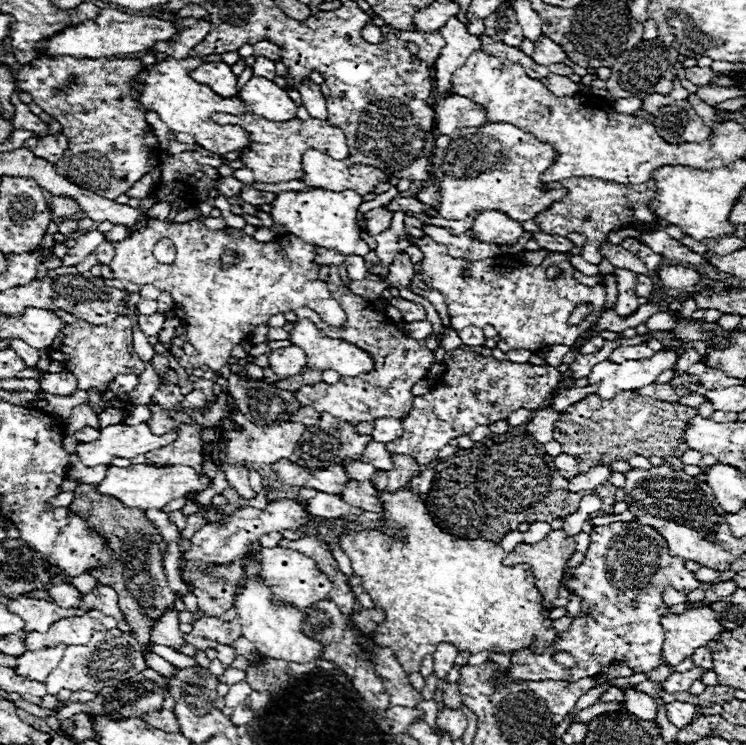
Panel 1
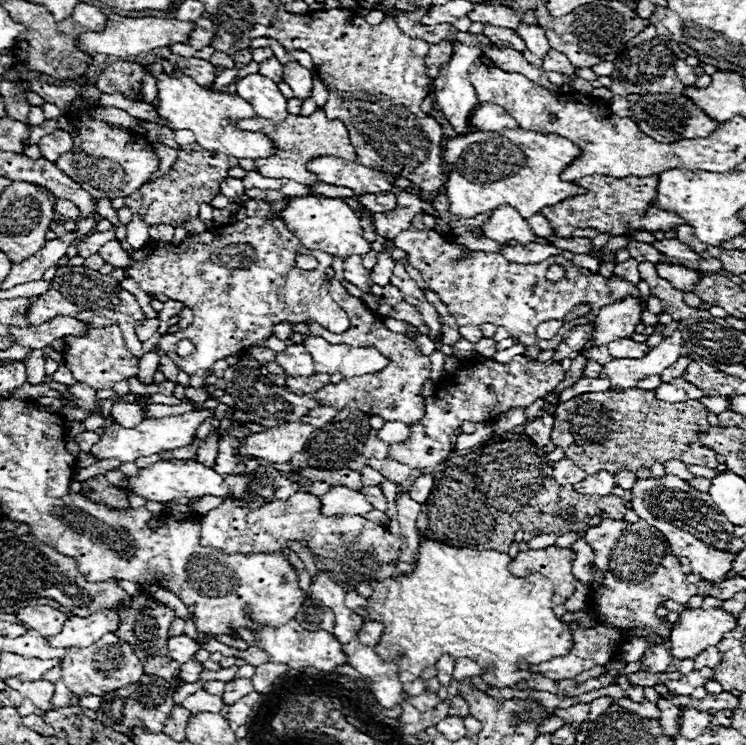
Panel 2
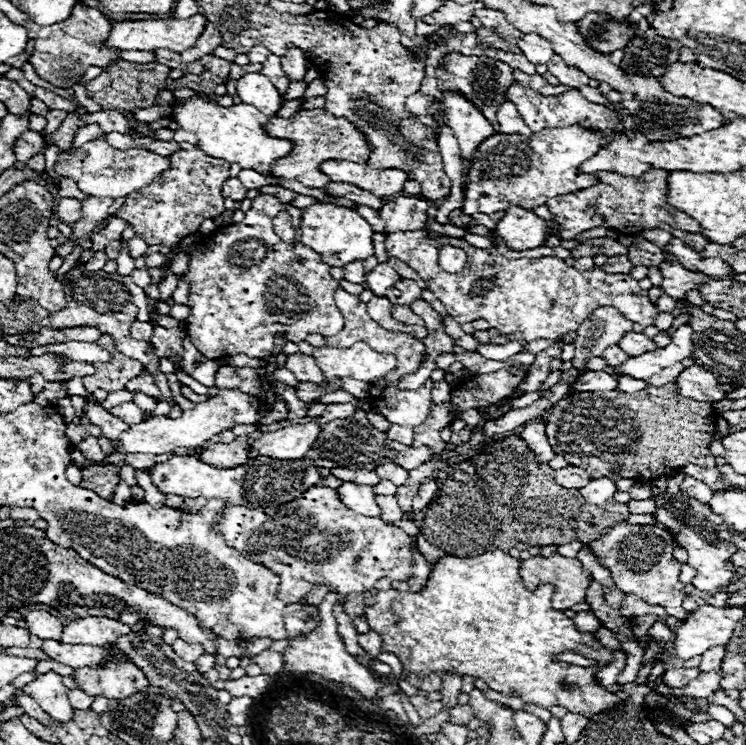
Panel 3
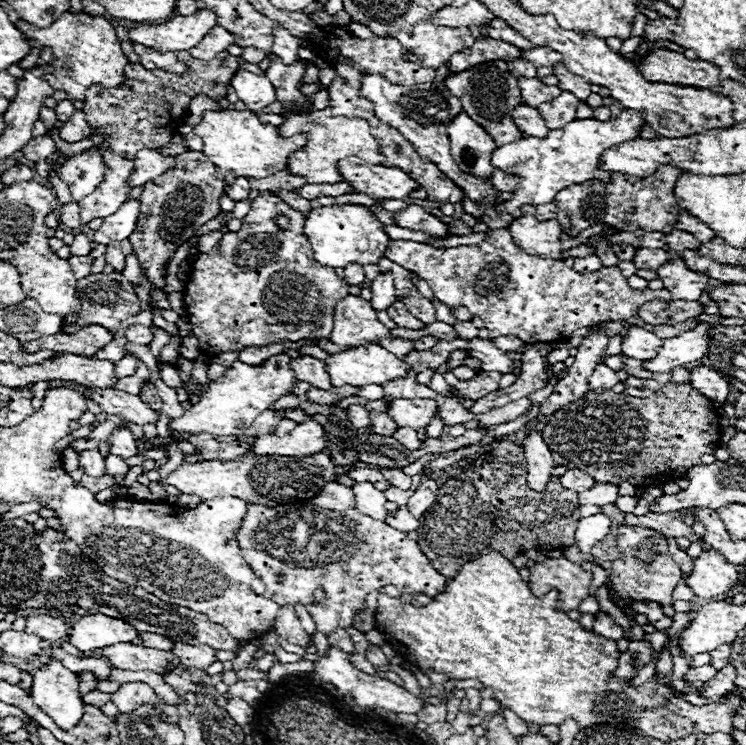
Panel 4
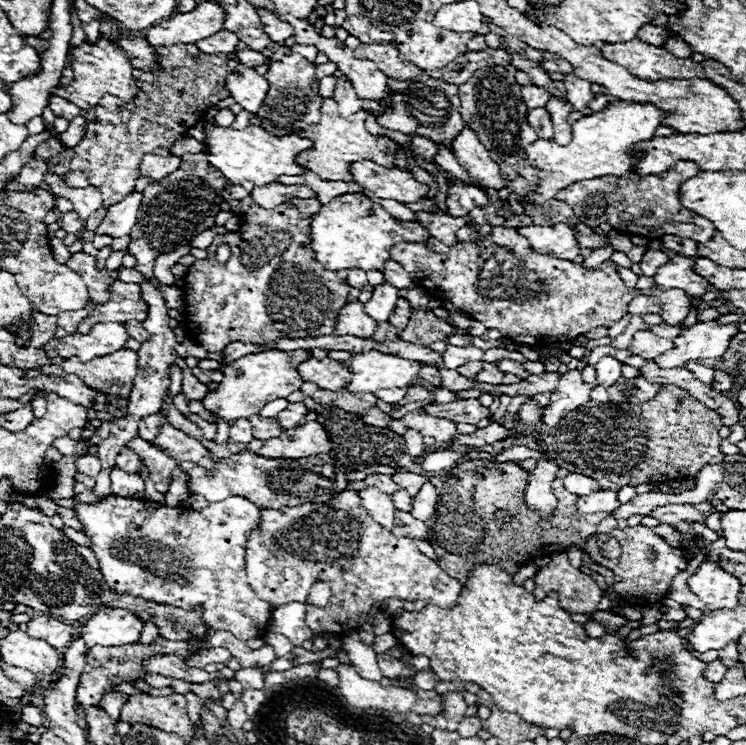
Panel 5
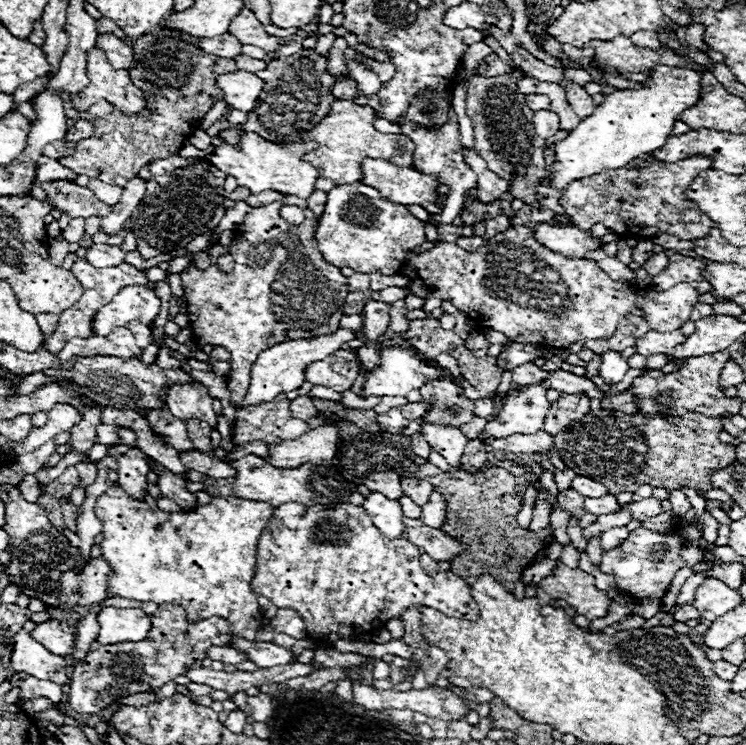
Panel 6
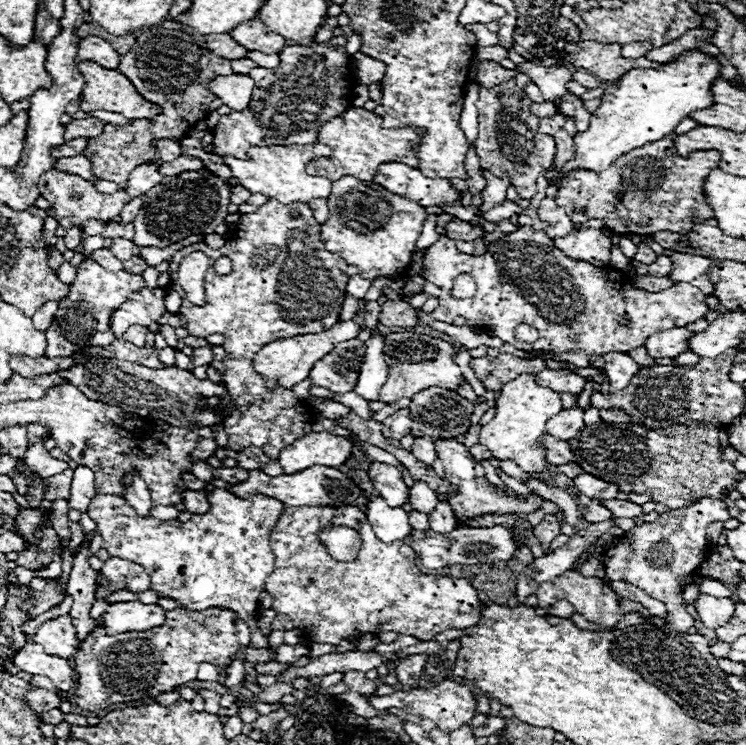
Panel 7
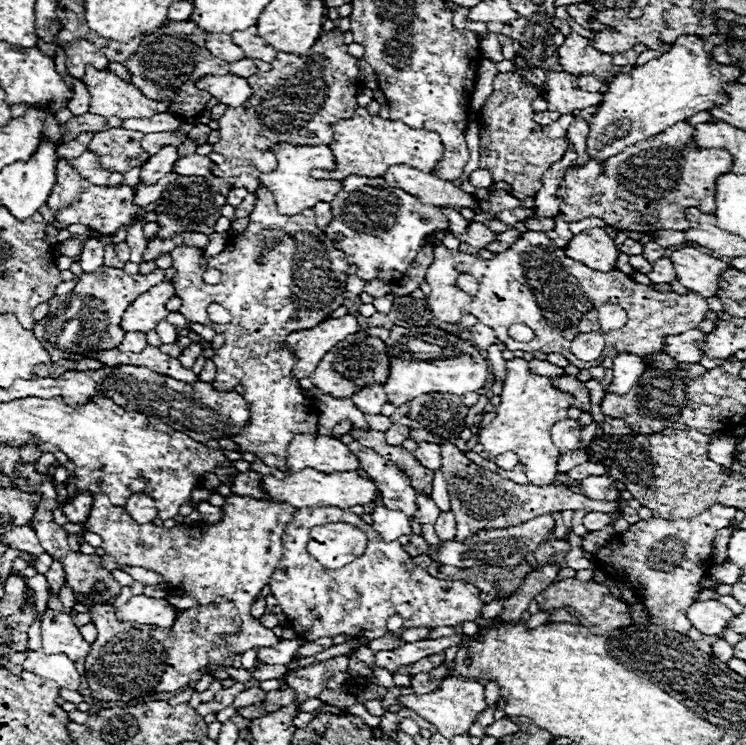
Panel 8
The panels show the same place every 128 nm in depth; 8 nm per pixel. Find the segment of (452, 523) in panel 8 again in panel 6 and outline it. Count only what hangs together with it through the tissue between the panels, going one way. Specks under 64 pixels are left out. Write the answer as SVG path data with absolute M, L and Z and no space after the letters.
M432 492L432 494L430 494L430 500L422 506L422 516L420 516L420 520L422 520L426 526L440 528L440 526L444 524L444 514L446 514L446 504L444 504L442 494Z

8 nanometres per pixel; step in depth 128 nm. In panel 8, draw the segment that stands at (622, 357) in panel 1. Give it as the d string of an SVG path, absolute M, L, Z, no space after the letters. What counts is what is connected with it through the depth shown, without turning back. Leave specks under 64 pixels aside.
M696 328L690 332L684 332L682 336L666 336L666 354L672 356L676 362L692 362L696 364L702 356L702 352L696 348L696 340L702 340L704 334Z

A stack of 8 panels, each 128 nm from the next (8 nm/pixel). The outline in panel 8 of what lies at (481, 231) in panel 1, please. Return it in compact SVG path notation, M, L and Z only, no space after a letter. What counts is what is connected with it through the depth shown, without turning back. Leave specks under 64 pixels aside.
M592 228L576 234L564 252L572 260L578 260L600 272L614 268L618 256L618 248L614 246L614 240L604 232L604 228Z

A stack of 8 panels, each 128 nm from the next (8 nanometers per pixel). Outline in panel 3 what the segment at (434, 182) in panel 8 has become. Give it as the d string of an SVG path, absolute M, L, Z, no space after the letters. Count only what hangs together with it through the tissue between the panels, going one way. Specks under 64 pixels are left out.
M326 160L326 164L322 164L320 170L330 178L330 182L348 182L380 198L400 194L404 182L408 180L408 174L398 168L380 170L370 168L368 164L348 160Z

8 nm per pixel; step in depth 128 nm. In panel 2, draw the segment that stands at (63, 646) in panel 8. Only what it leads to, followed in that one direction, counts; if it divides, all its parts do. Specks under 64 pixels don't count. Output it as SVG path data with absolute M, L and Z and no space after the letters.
M24 606L16 610L16 618L28 628L40 632L42 636L54 636L62 630L64 622L68 620L68 614L52 606Z

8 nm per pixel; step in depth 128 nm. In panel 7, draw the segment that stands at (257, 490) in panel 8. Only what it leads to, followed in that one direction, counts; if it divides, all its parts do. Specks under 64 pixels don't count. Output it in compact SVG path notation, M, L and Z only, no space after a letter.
M240 466L212 468L212 474L214 474L214 478L220 478L220 480L224 480L228 484L238 484L238 482L244 482L248 478L248 472L244 468L240 468Z

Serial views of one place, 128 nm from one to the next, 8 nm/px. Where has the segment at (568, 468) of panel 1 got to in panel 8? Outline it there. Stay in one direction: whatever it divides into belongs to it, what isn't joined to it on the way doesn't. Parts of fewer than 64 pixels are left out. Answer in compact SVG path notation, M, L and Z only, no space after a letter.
M588 476L580 482L580 488L584 496L590 496L594 500L616 500L620 494L616 482L608 476Z

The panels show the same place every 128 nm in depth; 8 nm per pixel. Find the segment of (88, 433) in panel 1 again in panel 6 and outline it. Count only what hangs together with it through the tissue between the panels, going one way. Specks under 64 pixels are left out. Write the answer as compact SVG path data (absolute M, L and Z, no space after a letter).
M78 462L76 470L80 474L82 486L90 486L96 480L96 464L92 464L92 462Z

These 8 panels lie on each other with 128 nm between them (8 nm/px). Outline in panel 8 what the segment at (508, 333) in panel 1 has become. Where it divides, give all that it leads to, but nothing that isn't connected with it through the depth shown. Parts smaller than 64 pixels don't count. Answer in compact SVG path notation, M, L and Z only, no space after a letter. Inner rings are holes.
M532 230L520 234L510 246L510 252L502 252L502 256L494 256L492 260L480 260L472 254L438 244L434 246L434 260L428 268L426 282L432 286L428 304L436 320L458 324L464 314L472 314L482 324L490 326L508 350L542 350L546 354L556 352L566 356L568 362L578 368L592 368L604 358L614 358L622 352L634 352L646 358L652 352L664 350L664 336L698 328L698 324L706 320L708 312L706 298L698 296L698 292L656 292L634 282L620 270L592 270L582 262L570 260L564 250L558 248L544 232ZM462 272L472 274L480 282L478 296L470 298L456 288L456 278ZM604 304L618 304L628 312L628 322L624 328L602 332L598 324L598 308ZM512 324L528 324L536 332L536 338L530 344L518 344L508 336L508 328ZM584 332L602 332L604 336L604 350L594 362L578 360L570 352L570 342Z

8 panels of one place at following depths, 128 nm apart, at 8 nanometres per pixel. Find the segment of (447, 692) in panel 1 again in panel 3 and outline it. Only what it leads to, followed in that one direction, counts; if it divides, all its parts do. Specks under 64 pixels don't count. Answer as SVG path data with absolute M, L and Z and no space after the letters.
M456 704L456 706L454 706L454 708L450 708L448 712L450 712L450 722L460 724L460 726L466 726L466 724L474 718L474 712L472 712L472 708L470 708L468 704L466 704L466 706Z

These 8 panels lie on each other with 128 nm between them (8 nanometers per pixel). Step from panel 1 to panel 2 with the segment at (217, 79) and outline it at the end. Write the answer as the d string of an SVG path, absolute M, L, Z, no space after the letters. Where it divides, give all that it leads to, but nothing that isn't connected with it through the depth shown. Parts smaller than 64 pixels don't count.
M160 48L160 56L166 58L168 62L176 64L184 74L188 74L192 80L196 80L196 84L204 86L204 88L212 88L214 80L216 80L216 70L208 60L200 60L200 58L182 58L182 56L174 56L168 48Z

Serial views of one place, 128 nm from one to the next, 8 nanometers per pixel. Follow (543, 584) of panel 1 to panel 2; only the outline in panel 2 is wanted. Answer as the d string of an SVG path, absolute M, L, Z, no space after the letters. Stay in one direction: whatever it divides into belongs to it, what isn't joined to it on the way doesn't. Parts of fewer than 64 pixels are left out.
M548 546L544 550L524 550L512 558L508 570L512 574L540 572L554 584L554 604L564 604L568 596L574 592L574 576L572 576L572 560L576 558L572 548Z

